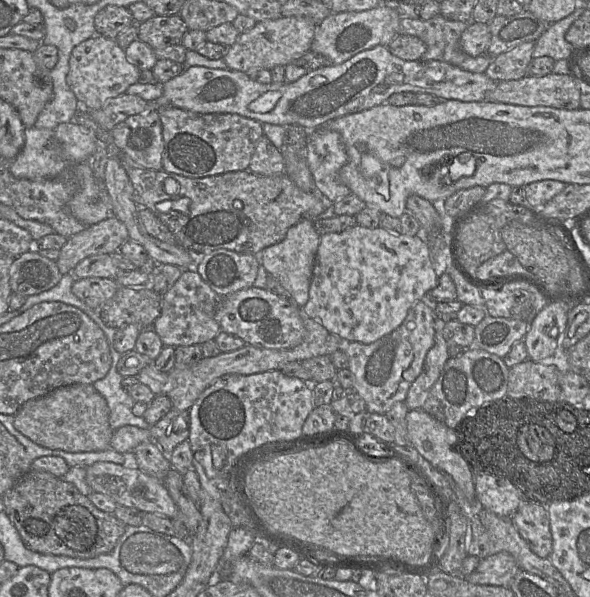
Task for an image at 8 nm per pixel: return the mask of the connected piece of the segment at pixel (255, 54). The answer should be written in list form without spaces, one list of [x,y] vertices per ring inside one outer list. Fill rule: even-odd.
[[[281,16],[274,20],[264,20],[239,34],[237,41],[230,46],[223,57],[230,70],[247,73],[251,68],[273,69],[286,66],[311,50],[317,23],[302,16]]]

